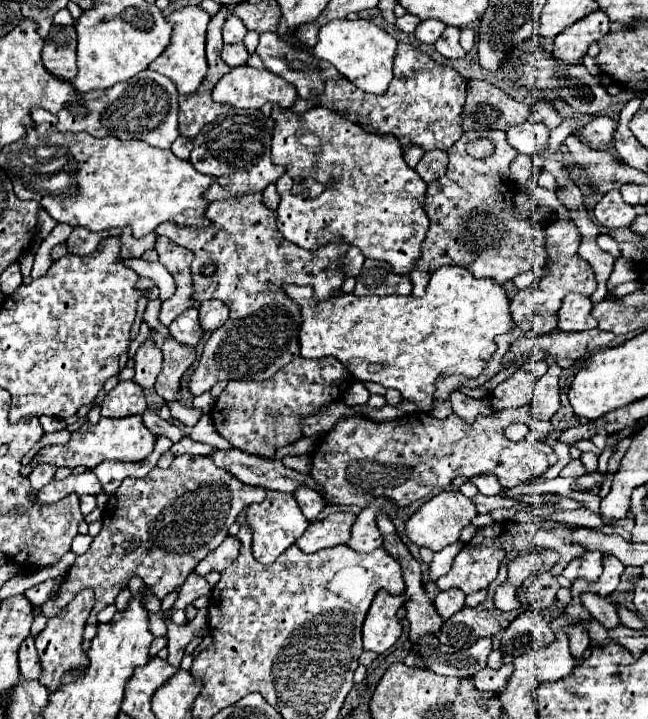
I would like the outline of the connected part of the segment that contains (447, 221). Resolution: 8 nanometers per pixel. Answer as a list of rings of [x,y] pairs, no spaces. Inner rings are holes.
[[[467,131],[447,149],[447,155],[447,173],[427,185],[423,209],[429,217],[429,231],[421,247],[423,253],[409,275],[413,281],[411,295],[421,297],[431,273],[441,265],[465,267],[475,277],[487,277],[499,285],[511,281],[523,271],[543,267],[547,259],[543,231],[533,227],[529,219],[515,219],[511,213],[517,185],[509,177],[509,163],[519,153],[507,145],[505,131]],[[479,137],[487,137],[495,143],[495,153],[489,159],[473,159],[465,151],[467,141]]]

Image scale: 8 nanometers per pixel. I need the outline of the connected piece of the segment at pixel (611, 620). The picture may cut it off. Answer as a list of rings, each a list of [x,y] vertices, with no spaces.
[[[593,593],[583,595],[583,605],[587,605],[587,611],[591,611],[593,619],[599,621],[605,629],[615,629],[619,625],[619,615],[617,615],[617,605],[609,599],[595,597]]]

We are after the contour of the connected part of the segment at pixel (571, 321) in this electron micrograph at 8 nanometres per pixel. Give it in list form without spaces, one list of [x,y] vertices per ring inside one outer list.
[[[569,293],[563,299],[563,305],[557,313],[559,331],[587,331],[587,329],[595,329],[597,321],[591,315],[591,299],[579,293]]]

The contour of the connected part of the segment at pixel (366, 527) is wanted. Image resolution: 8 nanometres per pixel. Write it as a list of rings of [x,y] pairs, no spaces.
[[[373,501],[367,509],[363,509],[351,527],[351,539],[347,541],[347,547],[351,547],[357,553],[371,553],[381,547],[383,537],[375,525],[377,511],[393,515],[397,507],[391,505],[391,501]]]

